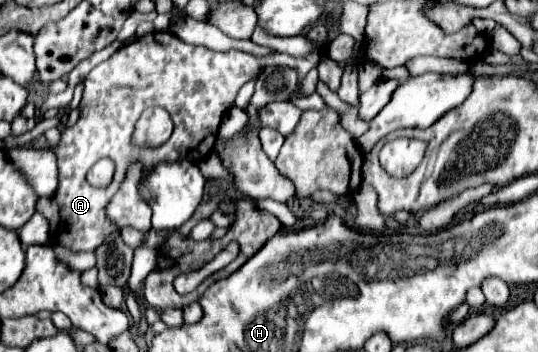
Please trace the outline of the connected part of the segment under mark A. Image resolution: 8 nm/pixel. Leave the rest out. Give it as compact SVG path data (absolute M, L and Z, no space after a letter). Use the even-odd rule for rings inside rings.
M158 31L130 43L130 55L128 47L118 49L110 59L100 63L98 69L86 75L80 117L76 125L62 131L58 145L52 147L58 163L58 189L52 197L40 197L36 203L36 211L48 219L51 244L70 251L96 251L108 237L120 233L120 227L106 215L106 207L132 163L138 161L142 171L148 171L154 163L174 163L178 159L198 163L214 149L224 113L234 107L244 83L256 79L266 65L288 65L300 73L296 89L299 91L304 75L318 65L318 59L318 53L308 53L306 57L286 53L256 57L244 51L210 51L206 47L188 45L172 33ZM132 45L136 49L132 49ZM156 105L170 113L174 133L160 149L140 151L130 141L134 125L144 109ZM102 157L110 157L116 163L116 173L110 187L96 189L88 185L86 173Z

